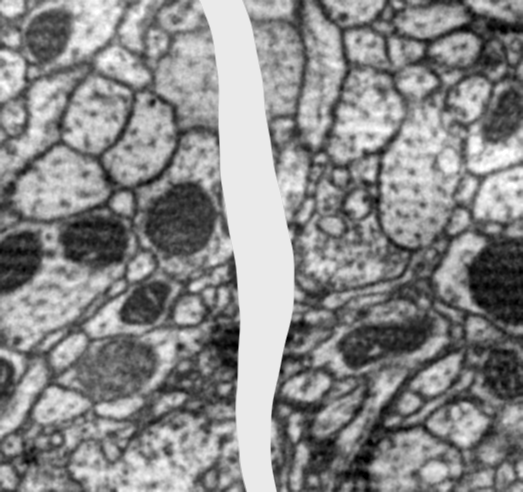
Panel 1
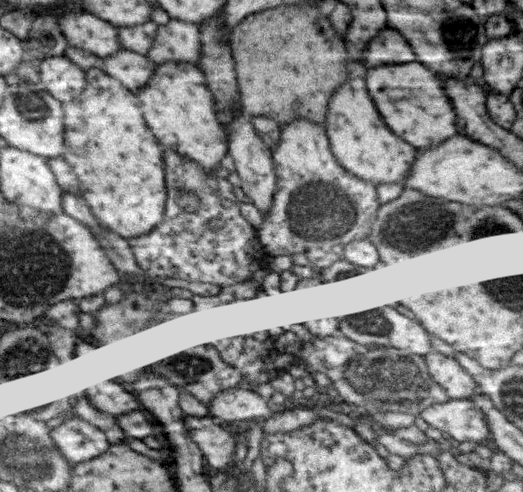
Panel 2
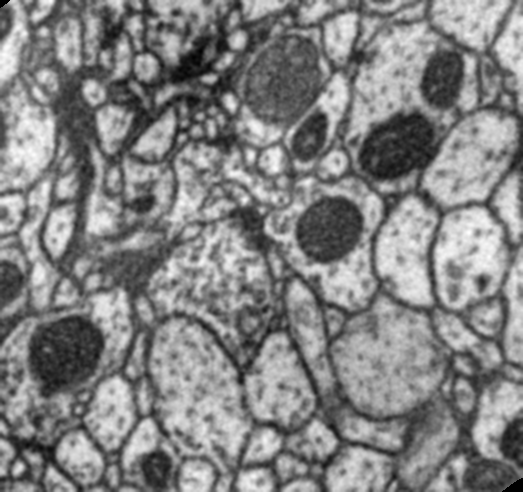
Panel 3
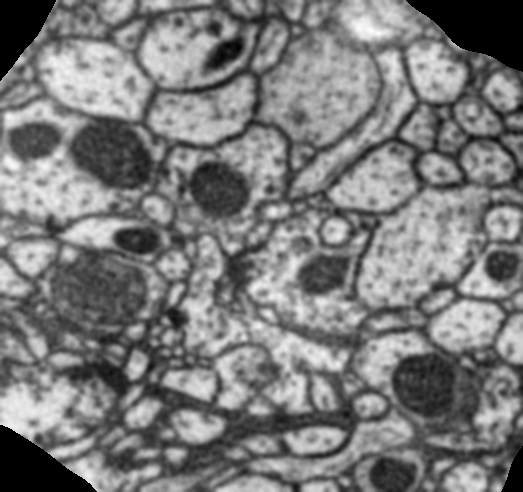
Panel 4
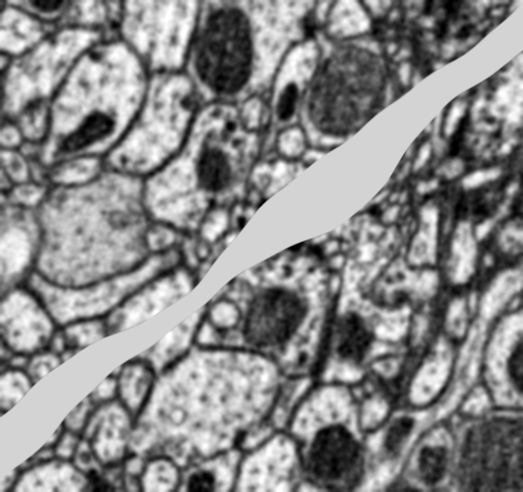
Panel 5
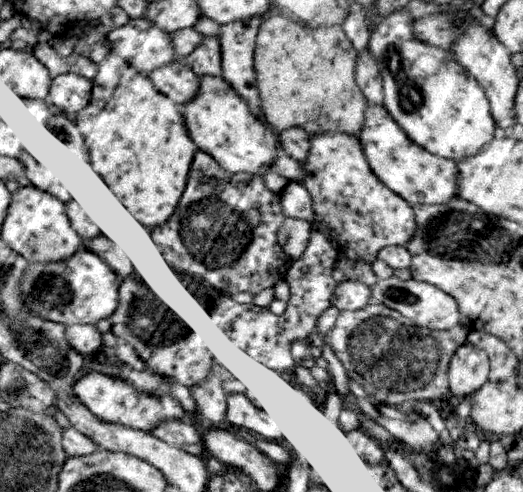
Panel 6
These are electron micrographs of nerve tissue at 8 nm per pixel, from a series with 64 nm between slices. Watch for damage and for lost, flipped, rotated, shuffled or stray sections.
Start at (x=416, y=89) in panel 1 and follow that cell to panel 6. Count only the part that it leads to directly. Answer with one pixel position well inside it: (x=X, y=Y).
(x=172, y=80)

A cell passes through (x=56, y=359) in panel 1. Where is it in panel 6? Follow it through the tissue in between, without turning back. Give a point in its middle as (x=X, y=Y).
(x=467, y=370)

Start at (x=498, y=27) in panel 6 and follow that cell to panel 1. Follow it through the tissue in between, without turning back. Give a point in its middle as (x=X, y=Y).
(x=4, y=74)

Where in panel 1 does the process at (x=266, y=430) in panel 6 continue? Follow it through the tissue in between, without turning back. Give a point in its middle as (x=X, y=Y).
(x=304, y=389)

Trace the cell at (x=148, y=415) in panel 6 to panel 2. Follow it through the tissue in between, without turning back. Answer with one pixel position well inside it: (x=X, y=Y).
(x=102, y=394)

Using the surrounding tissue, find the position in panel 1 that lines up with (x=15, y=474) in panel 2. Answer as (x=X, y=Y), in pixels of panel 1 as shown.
(x=518, y=459)

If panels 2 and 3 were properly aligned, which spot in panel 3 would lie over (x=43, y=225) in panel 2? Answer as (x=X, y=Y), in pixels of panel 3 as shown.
(x=95, y=376)

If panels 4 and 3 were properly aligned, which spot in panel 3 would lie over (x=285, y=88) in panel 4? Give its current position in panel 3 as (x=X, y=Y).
(x=399, y=326)

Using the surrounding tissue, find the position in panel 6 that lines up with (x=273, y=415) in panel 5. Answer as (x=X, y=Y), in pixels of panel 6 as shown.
(x=93, y=235)

